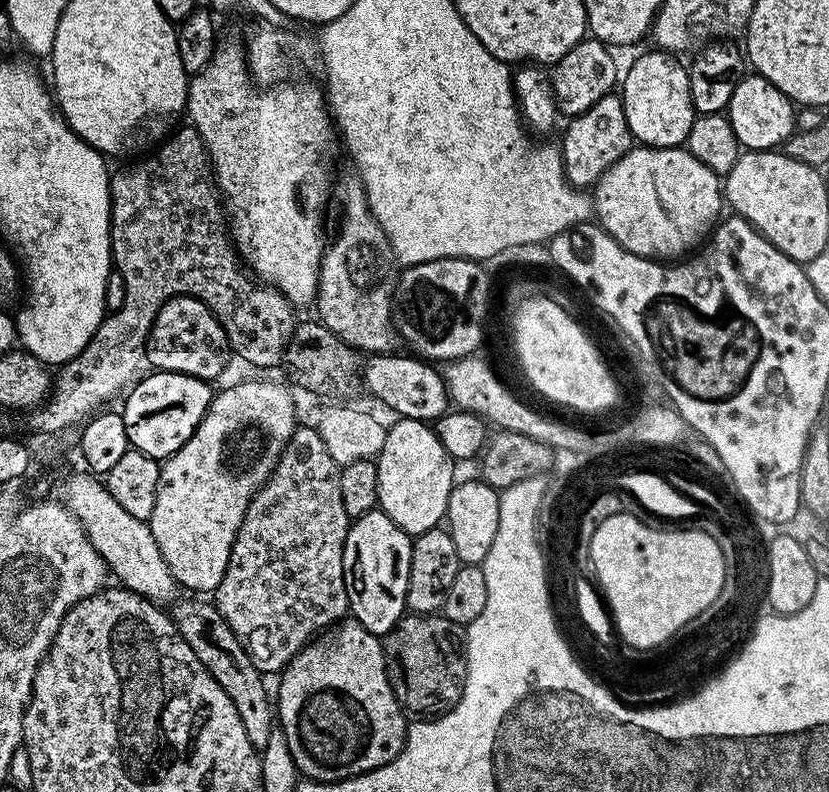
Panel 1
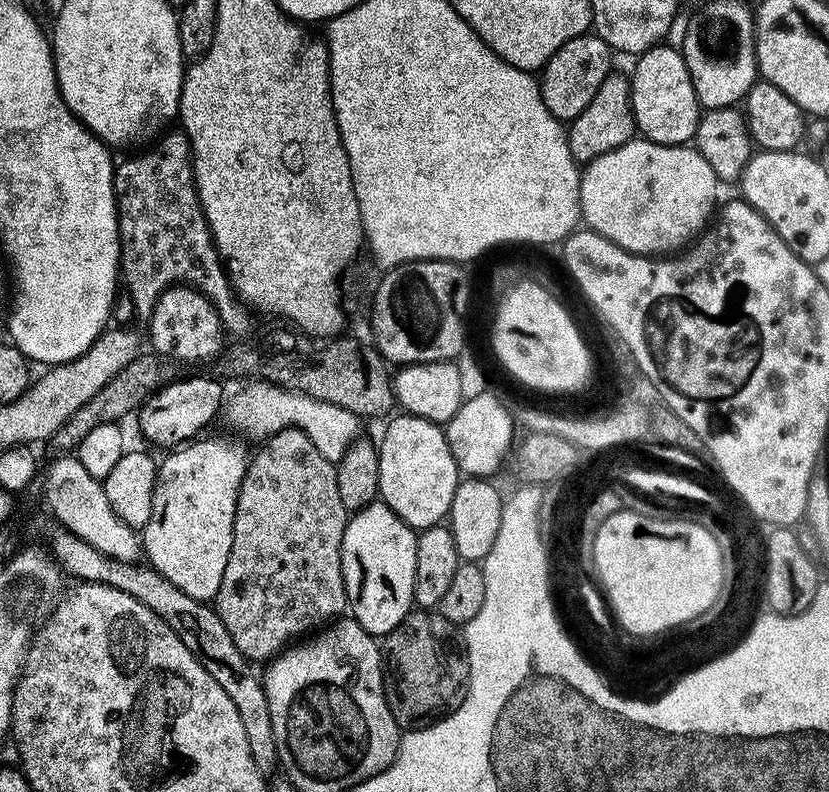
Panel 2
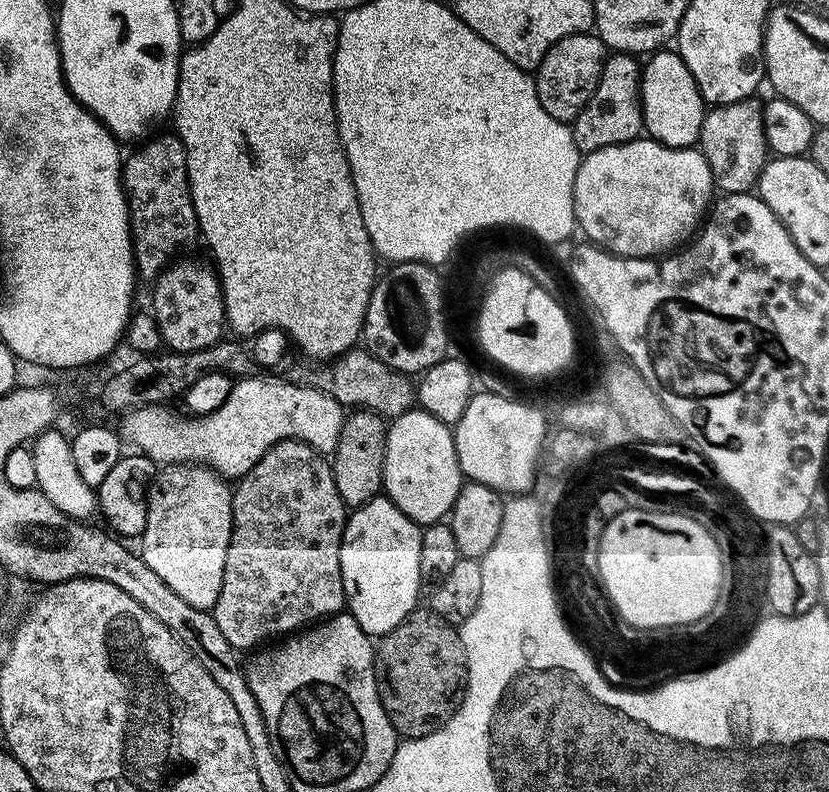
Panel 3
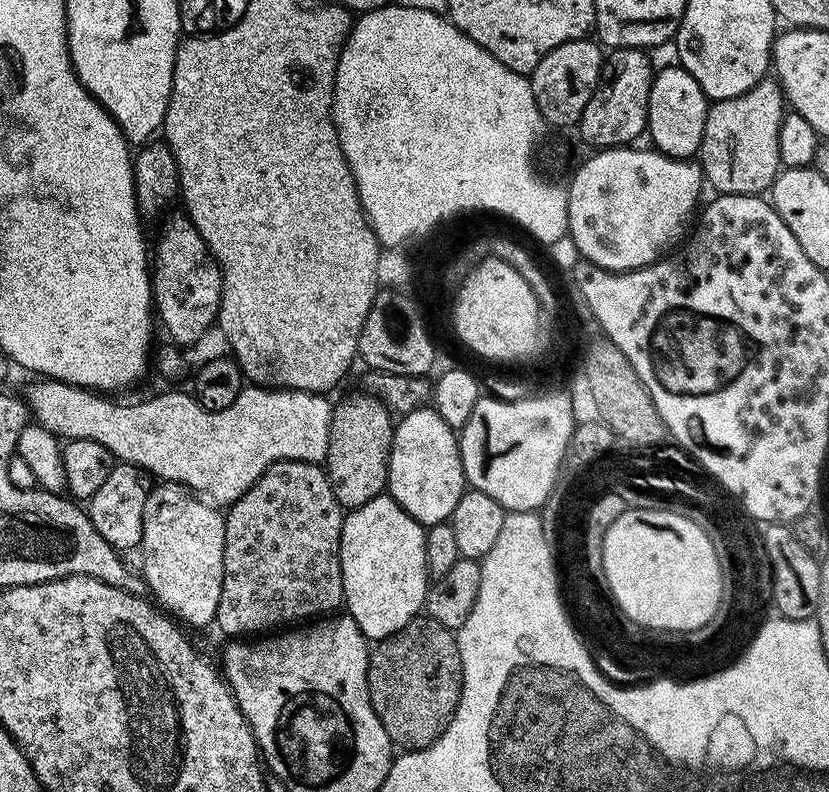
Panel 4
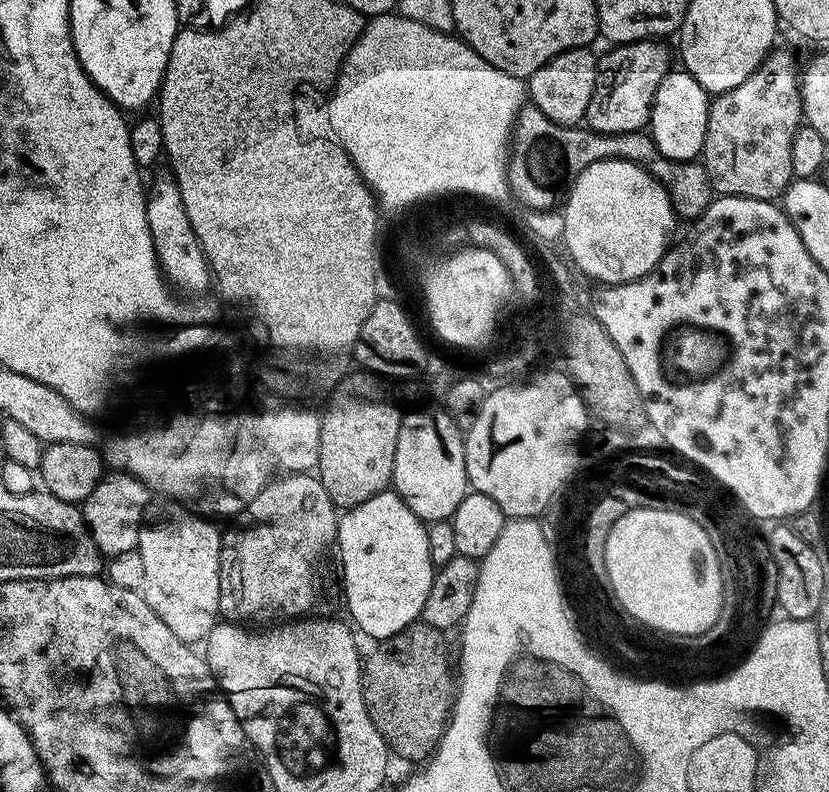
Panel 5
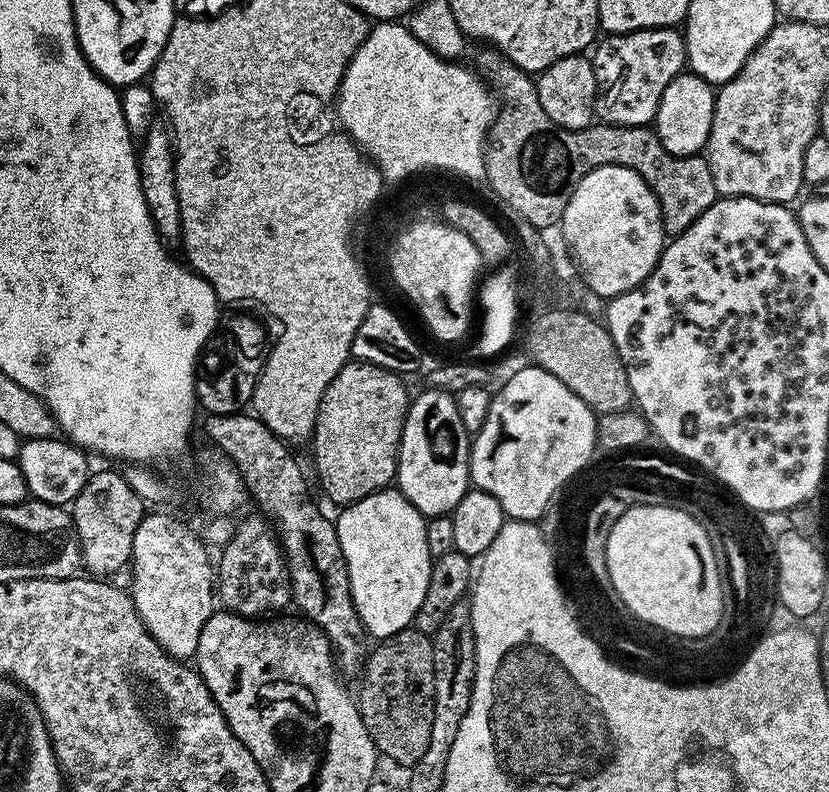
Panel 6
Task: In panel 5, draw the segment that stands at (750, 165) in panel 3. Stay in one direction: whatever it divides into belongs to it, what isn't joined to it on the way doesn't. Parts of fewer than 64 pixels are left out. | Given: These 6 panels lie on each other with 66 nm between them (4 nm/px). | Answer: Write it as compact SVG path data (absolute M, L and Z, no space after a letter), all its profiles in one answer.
M773 50L768 53L763 62L758 66L758 70L754 74L750 74L750 78L746 78L746 82L742 82L742 86L734 86L734 90L729 92L721 92L708 105L708 125L706 126L706 138L704 139L704 151L702 153L702 163L708 169L708 176L712 180L712 187L719 195L722 196L745 196L746 198L754 198L755 200L779 201L784 195L784 191L788 189L794 177L792 174L792 163L790 162L790 150L792 143L796 137L796 131L802 127L804 120L804 103L800 97L800 77L798 75L798 64L796 68L796 60L788 52L779 52Z

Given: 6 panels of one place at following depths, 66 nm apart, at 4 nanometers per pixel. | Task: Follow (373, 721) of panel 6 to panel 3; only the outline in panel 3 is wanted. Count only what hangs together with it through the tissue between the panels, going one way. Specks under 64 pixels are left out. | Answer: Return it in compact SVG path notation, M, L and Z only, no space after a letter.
M417 611L375 641L376 685L390 722L404 738L428 736L460 709L468 674L460 633L435 611Z

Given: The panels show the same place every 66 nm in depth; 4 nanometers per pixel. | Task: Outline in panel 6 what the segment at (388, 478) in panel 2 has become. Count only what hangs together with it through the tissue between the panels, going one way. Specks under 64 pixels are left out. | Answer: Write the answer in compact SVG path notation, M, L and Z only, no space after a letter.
M427 390L413 399L408 406L408 417L404 423L404 433L400 439L400 458L396 462L395 483L398 491L426 518L451 513L462 502L470 490L470 469L472 466L472 442L470 433L462 422L456 396L450 392Z

